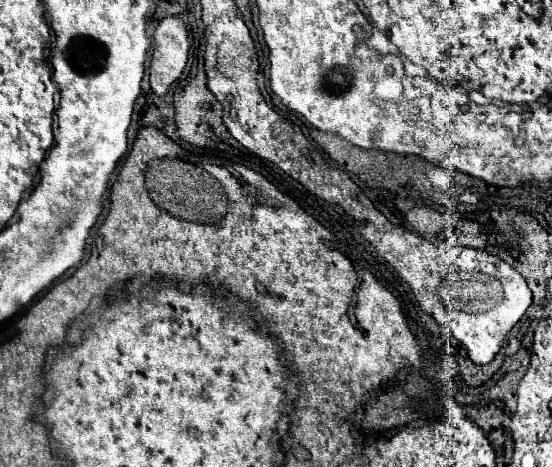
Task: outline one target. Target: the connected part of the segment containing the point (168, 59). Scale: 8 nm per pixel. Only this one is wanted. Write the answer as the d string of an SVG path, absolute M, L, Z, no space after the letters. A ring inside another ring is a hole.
M164 18L154 30L154 52L150 62L150 88L164 96L168 86L180 78L188 60L188 32L180 18Z

